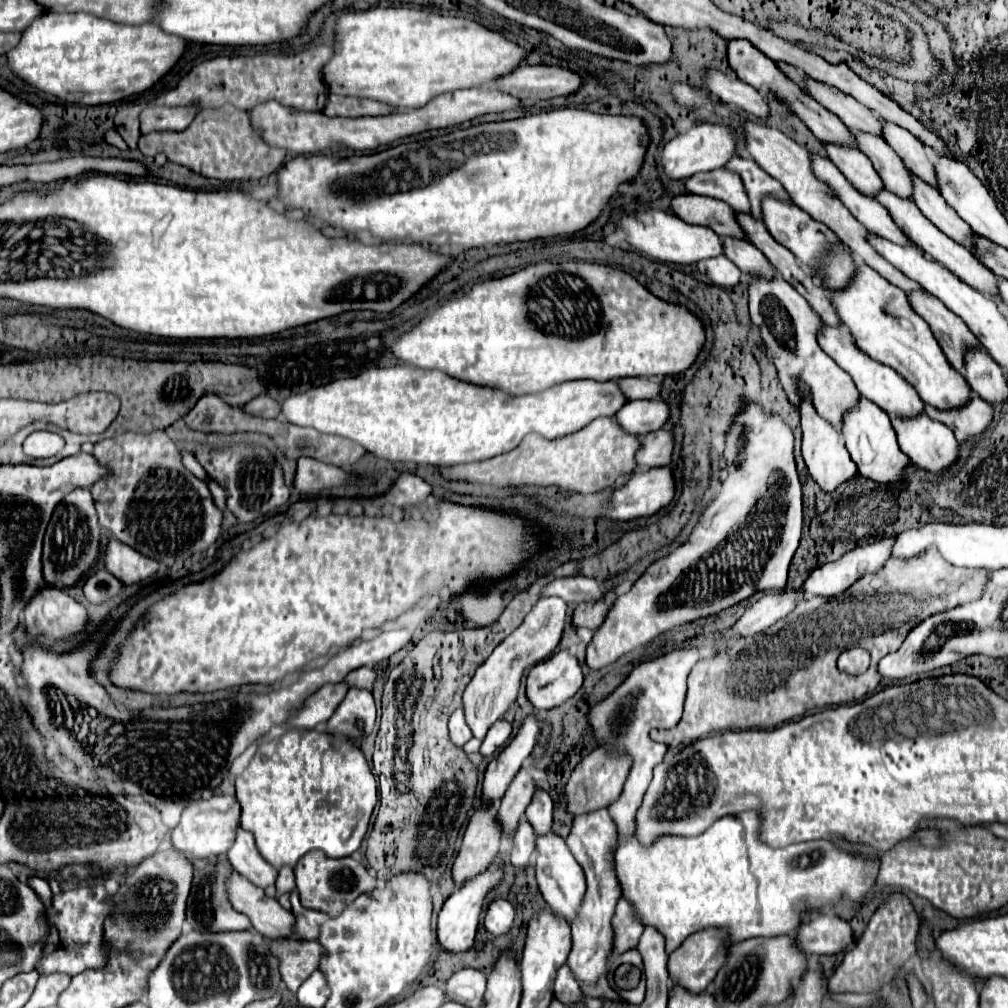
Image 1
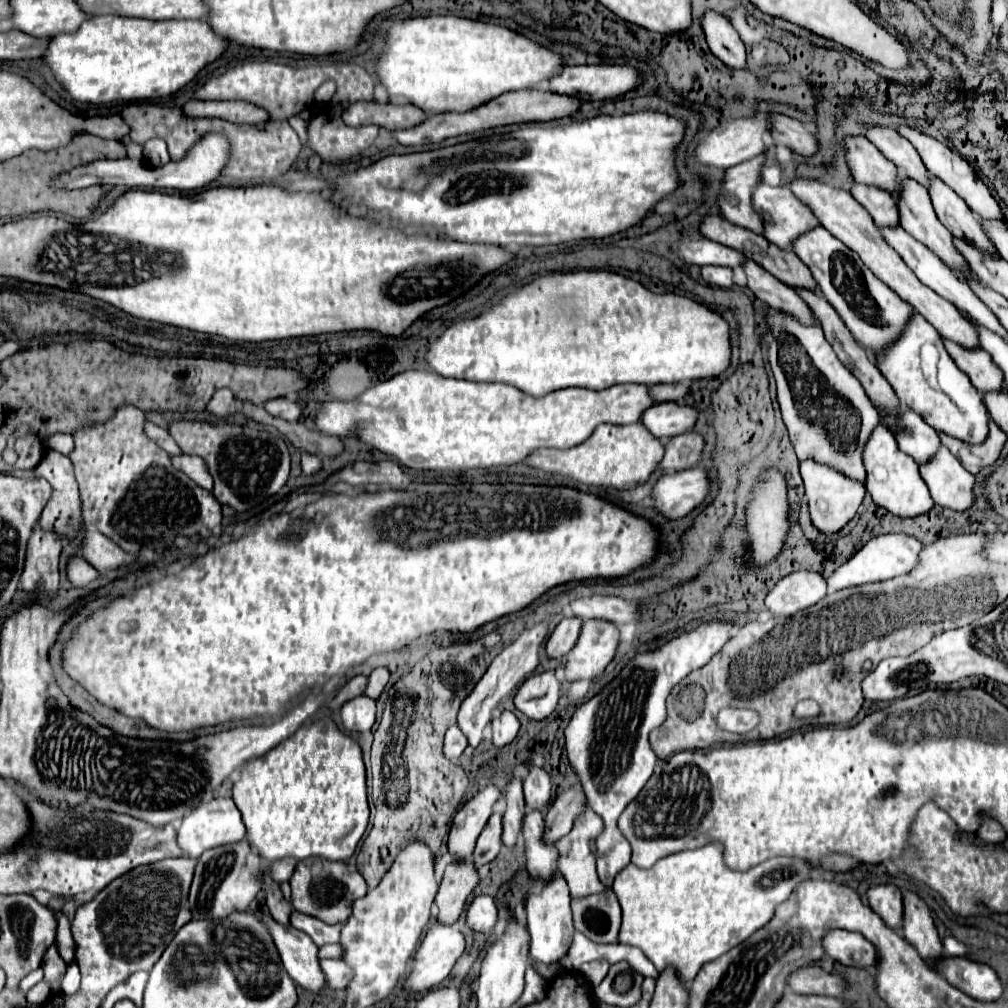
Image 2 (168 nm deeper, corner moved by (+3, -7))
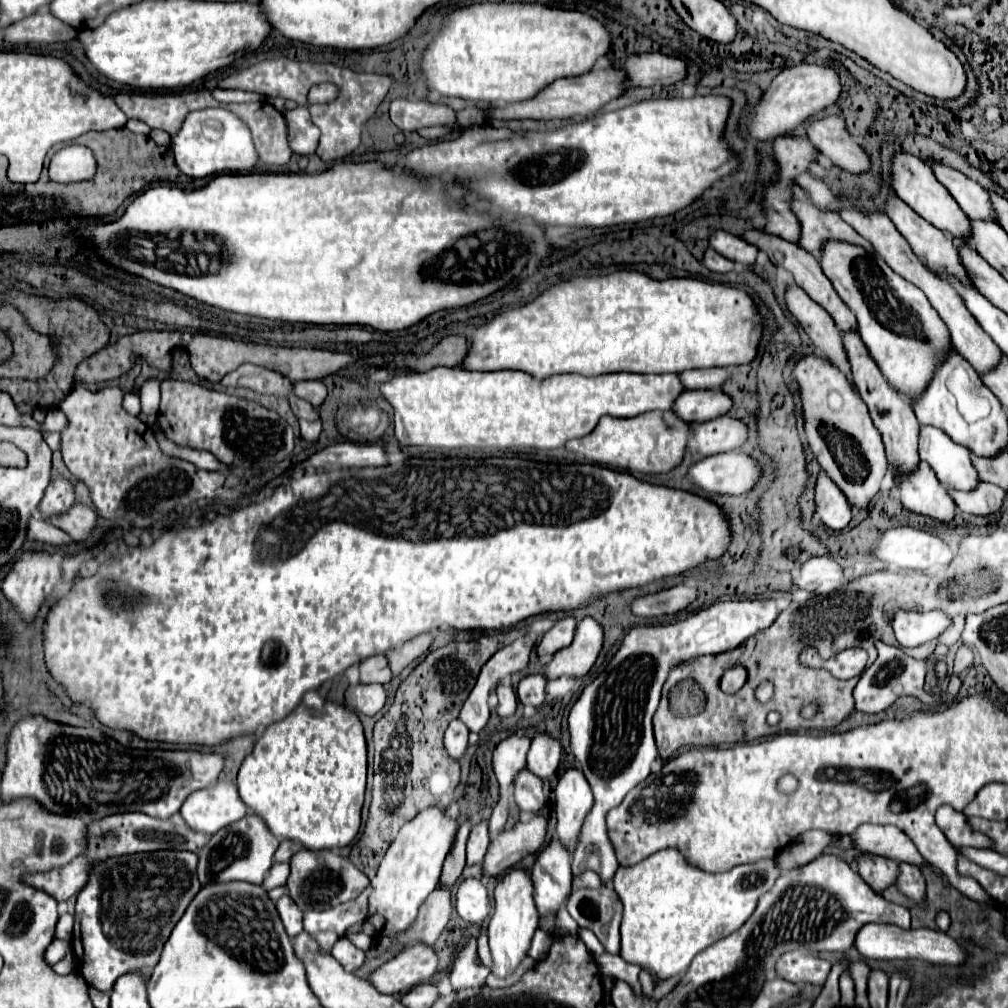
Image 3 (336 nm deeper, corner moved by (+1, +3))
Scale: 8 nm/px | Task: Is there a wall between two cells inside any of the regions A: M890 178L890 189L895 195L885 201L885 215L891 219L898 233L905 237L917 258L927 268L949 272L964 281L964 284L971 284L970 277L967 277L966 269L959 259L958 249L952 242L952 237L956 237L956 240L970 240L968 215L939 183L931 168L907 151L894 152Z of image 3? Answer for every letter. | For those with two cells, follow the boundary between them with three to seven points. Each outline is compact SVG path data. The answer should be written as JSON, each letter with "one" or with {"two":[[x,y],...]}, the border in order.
{"A":{"two":[[895,195],[935,227],[952,236]]}}

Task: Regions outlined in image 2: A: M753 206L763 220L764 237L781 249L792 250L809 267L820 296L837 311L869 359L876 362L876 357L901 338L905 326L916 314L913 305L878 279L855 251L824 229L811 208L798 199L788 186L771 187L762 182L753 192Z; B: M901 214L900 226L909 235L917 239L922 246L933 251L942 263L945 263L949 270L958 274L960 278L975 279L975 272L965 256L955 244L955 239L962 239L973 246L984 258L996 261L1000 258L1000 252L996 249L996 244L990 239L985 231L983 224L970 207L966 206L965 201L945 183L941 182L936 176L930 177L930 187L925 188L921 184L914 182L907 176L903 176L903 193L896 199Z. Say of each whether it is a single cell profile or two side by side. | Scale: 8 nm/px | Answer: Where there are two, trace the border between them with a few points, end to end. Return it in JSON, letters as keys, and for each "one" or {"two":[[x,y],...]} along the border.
{"A":{"two":[[820,226],[815,226],[802,234],[791,245],[792,249]]},"B":{"two":[[928,188],[928,195],[938,220],[955,238]]}}

